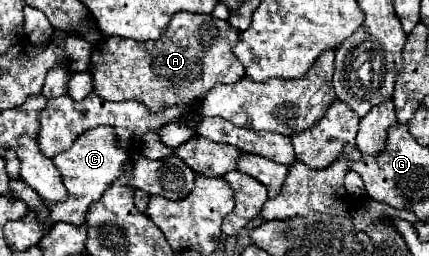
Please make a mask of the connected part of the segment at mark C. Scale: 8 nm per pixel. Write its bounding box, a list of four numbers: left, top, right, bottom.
[44,126,128,226]

